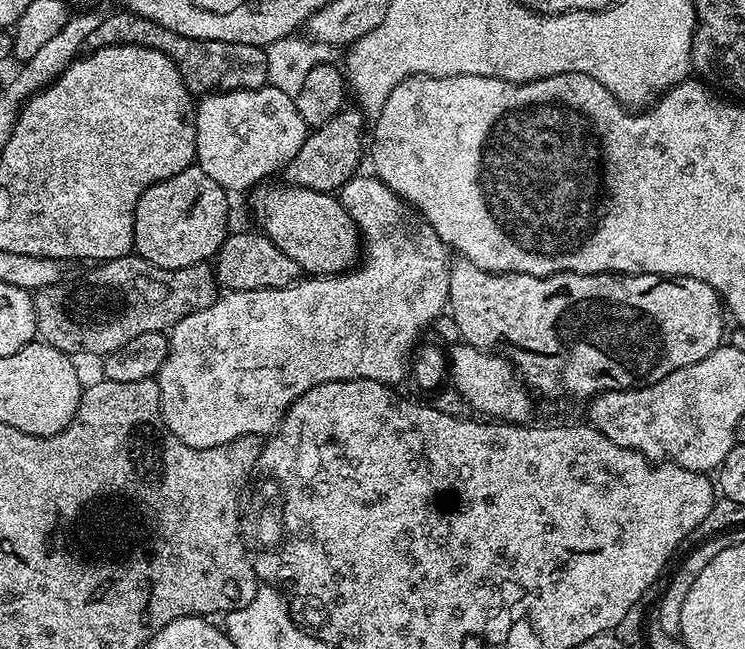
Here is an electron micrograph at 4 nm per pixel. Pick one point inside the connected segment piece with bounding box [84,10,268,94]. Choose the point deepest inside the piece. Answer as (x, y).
(124, 27)

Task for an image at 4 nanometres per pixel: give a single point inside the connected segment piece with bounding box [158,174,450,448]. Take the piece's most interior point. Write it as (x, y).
(232, 370)

